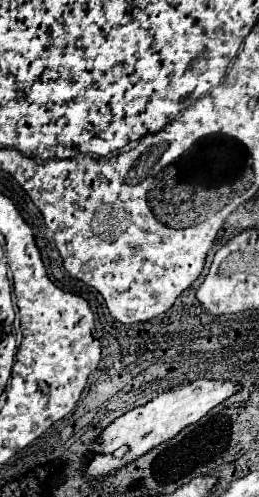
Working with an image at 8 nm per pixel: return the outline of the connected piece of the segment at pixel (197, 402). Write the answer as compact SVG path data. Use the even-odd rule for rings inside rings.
M197 379L197 381L189 381L183 385L173 387L167 393L161 393L159 397L155 397L153 401L149 401L147 405L135 407L131 411L127 411L123 417L115 419L105 431L103 435L93 443L93 451L95 455L89 459L87 463L87 477L91 479L101 479L107 473L135 461L137 457L145 455L149 449L157 447L159 443L169 441L171 437L175 437L181 429L185 429L191 423L197 423L203 415L207 415L213 407L217 407L219 403L223 403L225 399L229 399L231 395L235 395L241 387L233 381L219 381L219 379ZM127 445L129 451L123 459L115 459L113 453Z

